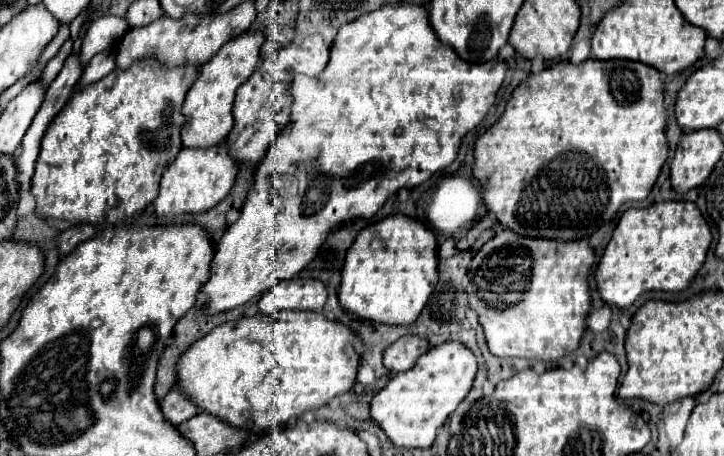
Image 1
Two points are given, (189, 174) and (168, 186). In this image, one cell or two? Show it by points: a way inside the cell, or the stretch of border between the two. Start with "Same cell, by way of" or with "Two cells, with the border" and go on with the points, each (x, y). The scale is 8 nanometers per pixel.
Same cell, by way of (177, 179), (169, 175)

